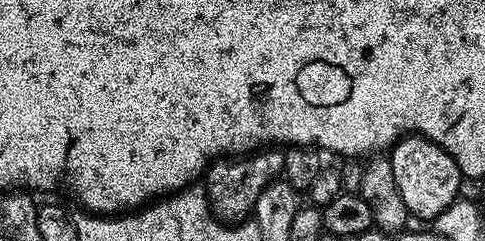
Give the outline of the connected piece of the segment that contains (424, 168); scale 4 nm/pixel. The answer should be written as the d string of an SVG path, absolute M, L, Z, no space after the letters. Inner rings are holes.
M402 137L392 146L389 162L395 171L395 184L399 187L399 195L403 195L403 203L407 203L407 211L414 218L422 217L425 223L432 223L437 216L442 215L461 193L459 191L463 178L455 159L425 137Z

